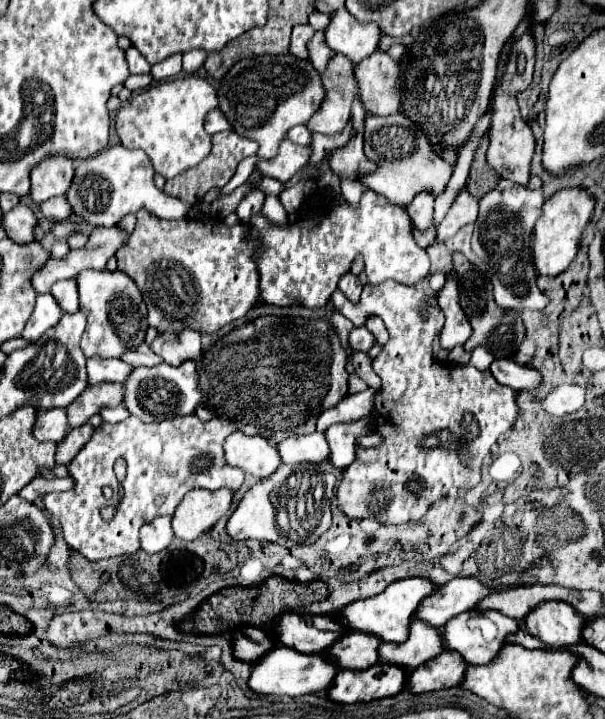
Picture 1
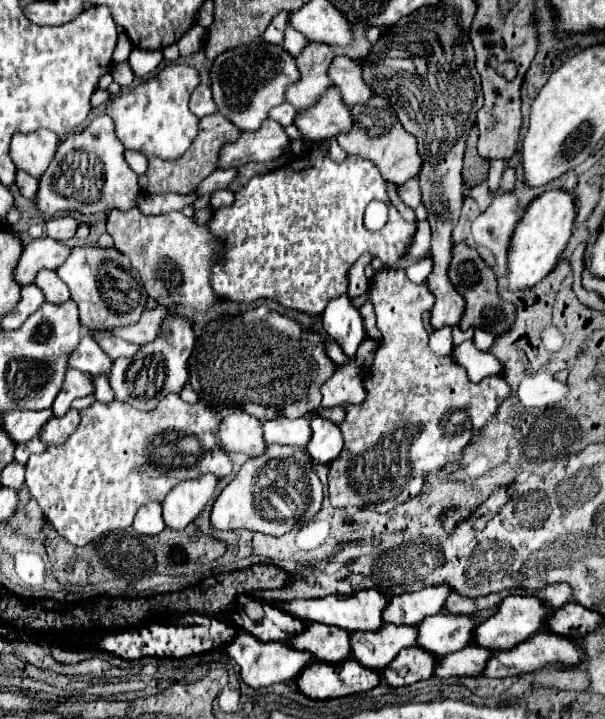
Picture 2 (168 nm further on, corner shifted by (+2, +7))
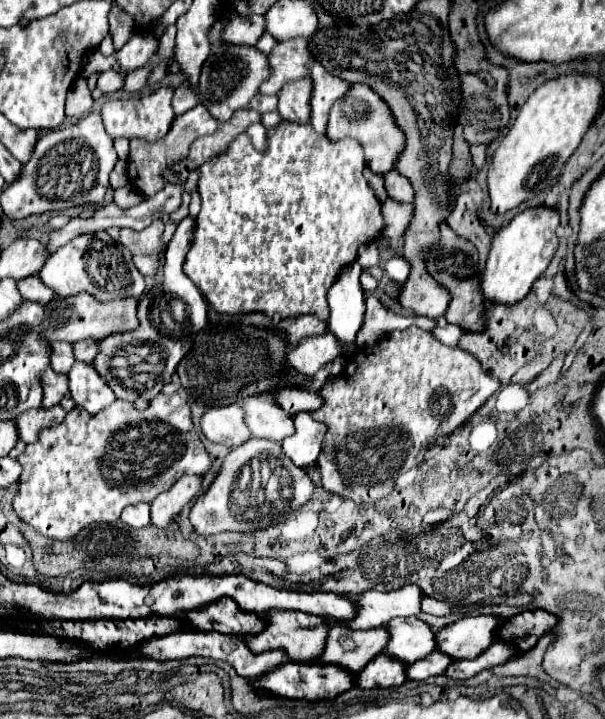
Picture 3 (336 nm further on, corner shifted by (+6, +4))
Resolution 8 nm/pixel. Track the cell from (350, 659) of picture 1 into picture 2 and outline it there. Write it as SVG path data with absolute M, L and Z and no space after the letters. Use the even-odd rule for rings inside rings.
M315 621L307 623L307 627L299 635L293 635L287 643L325 663L339 663L351 655L347 631Z

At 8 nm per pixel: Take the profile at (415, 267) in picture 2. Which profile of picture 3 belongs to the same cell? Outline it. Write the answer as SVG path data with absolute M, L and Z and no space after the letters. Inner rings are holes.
M391 258L385 262L385 272L391 280L395 280L397 284L403 284L407 282L409 278L409 272L411 272L411 266L405 258Z

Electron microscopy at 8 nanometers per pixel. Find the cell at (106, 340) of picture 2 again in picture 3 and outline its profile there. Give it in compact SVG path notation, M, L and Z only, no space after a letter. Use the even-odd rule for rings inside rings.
M81 340L73 344L75 356L79 362L93 362L95 354L99 354L99 342L97 340Z

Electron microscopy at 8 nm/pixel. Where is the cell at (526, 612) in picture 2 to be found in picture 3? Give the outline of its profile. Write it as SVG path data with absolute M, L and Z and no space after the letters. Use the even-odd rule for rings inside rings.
M497 616L461 618L437 632L437 650L455 660L479 658L479 654L497 640L495 626L499 626L499 622Z

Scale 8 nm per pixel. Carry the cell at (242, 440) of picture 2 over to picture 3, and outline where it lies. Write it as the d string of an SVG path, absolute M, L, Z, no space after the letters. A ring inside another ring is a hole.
M239 404L209 408L203 414L201 428L211 442L225 444L229 448L235 448L251 438L247 424L243 422L243 408Z

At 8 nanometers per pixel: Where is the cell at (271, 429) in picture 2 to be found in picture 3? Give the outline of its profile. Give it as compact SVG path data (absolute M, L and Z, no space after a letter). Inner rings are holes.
M257 394L245 400L245 422L255 438L281 442L295 432L293 418L273 400L271 394Z

